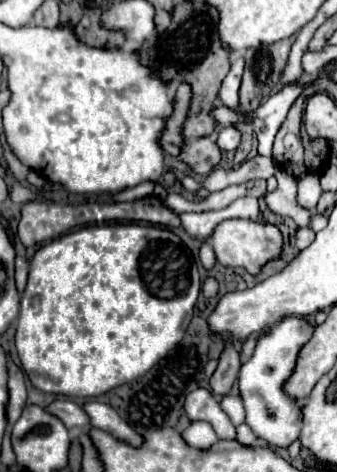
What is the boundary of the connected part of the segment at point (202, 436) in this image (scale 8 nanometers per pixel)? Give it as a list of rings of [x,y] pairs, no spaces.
[[[191,422],[191,426],[185,428],[181,436],[191,448],[201,448],[201,450],[211,448],[219,440],[209,422]]]

